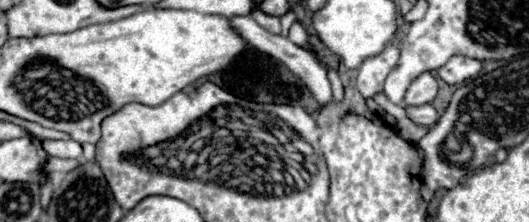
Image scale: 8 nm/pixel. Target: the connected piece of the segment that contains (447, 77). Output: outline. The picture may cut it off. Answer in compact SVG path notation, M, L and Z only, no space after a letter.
M452 56L448 64L444 64L438 70L438 76L446 84L462 84L462 82L474 80L480 73L480 68L482 68L480 60L472 60L466 56Z

